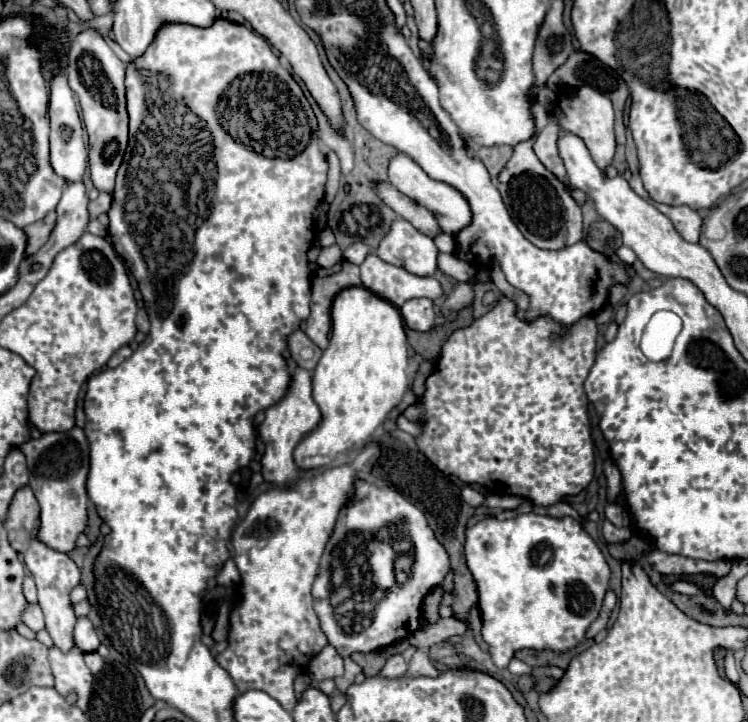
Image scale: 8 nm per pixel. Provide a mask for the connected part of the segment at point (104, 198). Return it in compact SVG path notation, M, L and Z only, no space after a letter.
M99 192L99 198L97 198L97 200L93 200L93 202L89 204L91 218L97 218L99 214L107 212L109 204L111 204L111 196L109 196L109 192Z

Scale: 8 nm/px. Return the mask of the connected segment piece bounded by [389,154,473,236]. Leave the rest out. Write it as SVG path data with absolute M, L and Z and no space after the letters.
M399 154L399 156L395 156L395 158L391 160L391 164L389 164L389 182L391 182L399 192L403 192L405 196L413 198L417 204L425 206L425 208L437 218L437 222L441 224L443 232L447 232L447 234L451 234L451 236L457 236L457 234L459 234L463 228L467 228L467 226L471 224L471 220L473 220L473 212L471 212L471 208L469 208L467 198L465 198L459 190L455 190L453 186L429 178L429 176L423 172L423 168L421 168L413 158L409 158L407 154Z

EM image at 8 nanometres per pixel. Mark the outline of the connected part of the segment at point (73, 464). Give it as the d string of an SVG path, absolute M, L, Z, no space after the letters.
M73 428L63 434L43 434L39 440L29 440L21 446L27 456L29 484L41 508L41 522L37 538L63 554L75 550L77 536L87 526L87 474L89 474L89 442L81 428Z

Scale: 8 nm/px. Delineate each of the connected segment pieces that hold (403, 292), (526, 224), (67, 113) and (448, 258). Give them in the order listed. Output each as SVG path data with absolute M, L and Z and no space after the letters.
M369 254L361 264L361 282L367 290L399 308L413 298L437 300L443 296L443 288L435 278L409 274L405 268L385 264L377 254Z
M533 138L515 146L511 160L505 164L503 172L497 178L497 190L521 230L521 234L541 250L561 250L583 240L583 218L581 208L565 192L565 186L545 170L545 166L533 154Z
M55 76L51 80L49 118L51 118L51 156L49 156L51 168L55 170L57 176L63 176L67 184L79 182L87 170L87 148L83 142L83 126L77 112L77 100L63 76Z
M439 254L437 264L439 264L441 272L445 272L451 278L455 278L457 282L469 282L477 272L475 264L469 264L469 262L461 260L455 254Z

